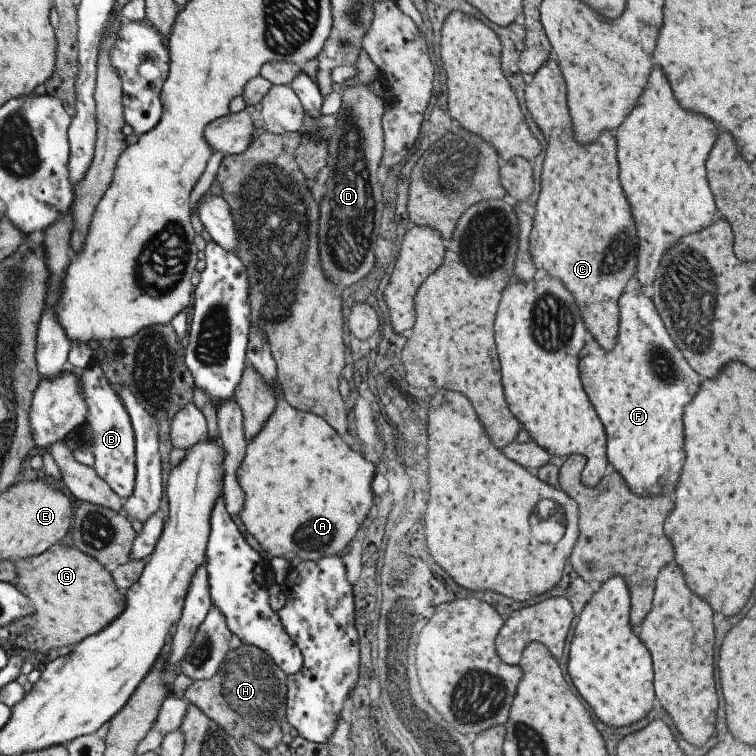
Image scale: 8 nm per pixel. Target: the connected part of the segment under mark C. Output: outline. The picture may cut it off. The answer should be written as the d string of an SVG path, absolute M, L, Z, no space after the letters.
M547 60L524 87L524 103L547 142L540 190L529 233L535 266L557 276L571 292L585 328L609 352L617 340L618 298L635 272L635 224L617 180L615 140L609 130L593 144L577 144L565 106L565 84L555 61Z

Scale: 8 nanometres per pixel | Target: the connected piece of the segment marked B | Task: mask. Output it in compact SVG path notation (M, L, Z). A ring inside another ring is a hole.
M92 364L78 370L77 374L80 394L86 407L82 429L86 427L90 435L90 441L86 446L95 459L92 470L120 500L125 500L131 495L135 477L134 439L127 412L104 378L101 368Z

